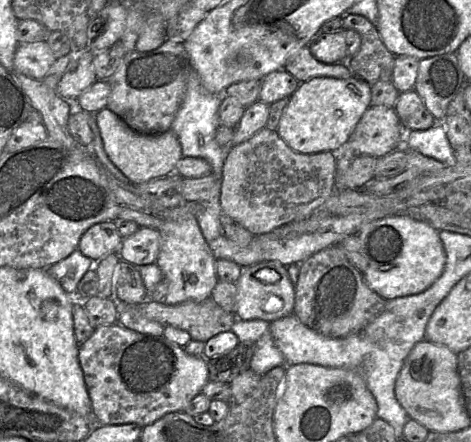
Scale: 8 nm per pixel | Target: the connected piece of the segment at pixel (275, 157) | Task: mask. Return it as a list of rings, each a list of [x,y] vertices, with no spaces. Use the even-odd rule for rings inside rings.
[[[263,128],[250,140],[230,146],[222,170],[220,208],[254,236],[269,233],[317,212],[336,191],[336,156],[332,152],[302,154],[292,150],[277,131]]]

